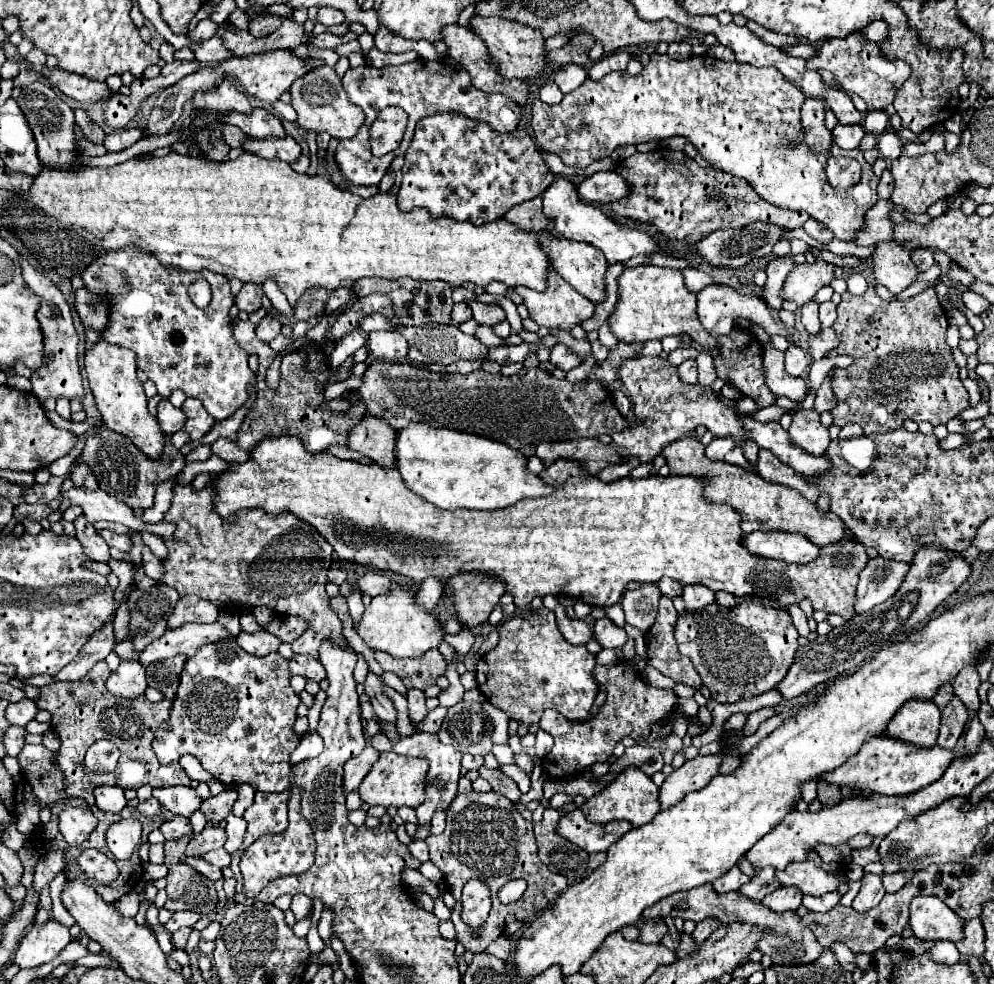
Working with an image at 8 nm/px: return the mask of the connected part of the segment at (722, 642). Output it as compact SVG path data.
M742 599L734 609L712 603L696 615L680 615L676 623L680 653L690 657L718 703L736 703L774 689L794 661L796 639L798 631L786 611L764 607L754 599Z

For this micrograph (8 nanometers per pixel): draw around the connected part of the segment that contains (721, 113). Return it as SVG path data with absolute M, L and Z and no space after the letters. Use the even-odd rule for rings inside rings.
M654 53L650 63L644 65L636 77L628 75L626 71L614 71L604 75L600 81L586 79L578 89L564 95L560 105L544 105L538 99L532 101L532 131L542 151L556 153L566 165L576 167L588 167L590 163L608 157L616 147L622 145L662 141L674 135L686 137L710 167L746 179L762 199L776 207L806 211L812 219L826 225L836 239L850 243L856 239L856 233L864 229L864 213L878 201L878 177L858 149L846 151L832 141L828 155L812 153L812 149L804 145L804 131L800 129L800 109L804 99L804 93L786 81L784 75L774 67L758 69L744 63L726 63L710 55L676 61L668 55ZM830 156L856 159L862 165L862 179L846 191L830 187L824 171Z

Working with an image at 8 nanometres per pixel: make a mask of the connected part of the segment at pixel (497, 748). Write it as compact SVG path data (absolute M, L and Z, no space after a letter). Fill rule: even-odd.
M495 745L492 748L492 753L500 764L513 764L514 753L508 747L508 745Z

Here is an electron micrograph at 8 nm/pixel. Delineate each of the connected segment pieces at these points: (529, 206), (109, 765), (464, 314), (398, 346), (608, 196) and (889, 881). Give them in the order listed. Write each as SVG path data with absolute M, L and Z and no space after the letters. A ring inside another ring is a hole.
M540 197L516 205L514 209L510 209L510 211L504 215L504 219L510 221L510 223L514 223L514 225L518 225L518 227L524 229L524 231L552 229L552 221L548 221L548 217L544 217Z
M102 739L102 741L96 741L88 749L86 767L92 769L92 771L98 771L98 773L104 773L104 771L116 769L118 757L120 757L120 751L116 749L116 745L112 745L112 741Z
M454 303L454 309L452 309L452 321L458 325L458 323L464 323L472 319L472 311L466 303Z
M372 331L368 333L370 353L384 361L398 361L408 355L408 341L396 331Z
M604 171L604 173L594 173L592 177L584 179L578 185L578 195L584 201L592 203L612 203L628 197L630 185L620 177L616 171Z
M910 869L900 871L900 873L894 873L894 875L882 873L882 883L884 883L884 887L886 887L886 893L896 893L898 889L902 889L902 887L910 881L912 875L914 875L914 873L912 873Z

